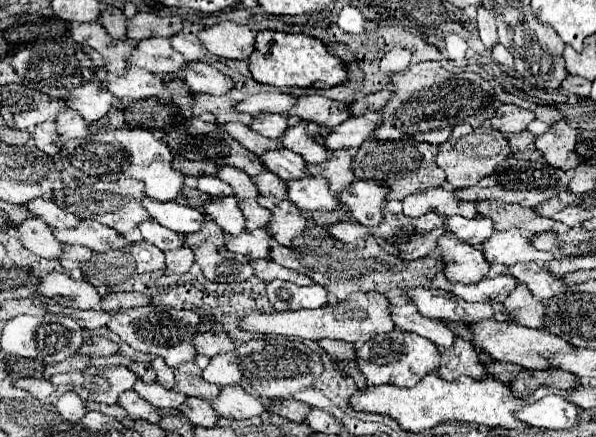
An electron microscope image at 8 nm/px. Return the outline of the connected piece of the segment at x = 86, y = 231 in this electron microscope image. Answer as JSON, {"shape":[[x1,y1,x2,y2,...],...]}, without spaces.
{"shape":[[81,221,77,227,71,229,55,229,53,235,61,243,83,245,91,251,109,251,129,245,125,237,117,235,117,231,111,231,111,227,105,227,97,221]]}

